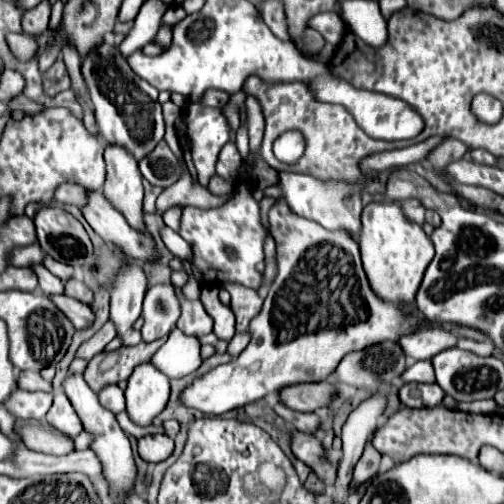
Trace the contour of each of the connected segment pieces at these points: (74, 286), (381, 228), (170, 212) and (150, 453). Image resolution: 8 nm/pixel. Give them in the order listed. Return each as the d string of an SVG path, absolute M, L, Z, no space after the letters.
M69 279L65 283L65 295L73 297L73 299L79 299L83 303L91 303L91 299L93 299L93 293L87 289L87 285L83 285L77 279Z
M369 203L363 209L361 221L363 229L359 235L359 247L369 287L383 301L411 305L415 301L423 273L435 253L431 239L425 235L421 225L409 221L403 215L399 203Z
M173 207L173 209L167 209L167 213L163 213L165 225L175 231L179 229L179 217L181 217L181 207Z
M163 433L145 435L139 439L139 455L149 463L165 461L173 451L173 439Z

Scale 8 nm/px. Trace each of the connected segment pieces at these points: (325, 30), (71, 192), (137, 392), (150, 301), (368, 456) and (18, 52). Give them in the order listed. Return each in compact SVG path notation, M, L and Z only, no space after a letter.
M319 13L319 15L315 15L315 17L309 21L309 25L311 25L315 31L319 31L327 43L331 43L331 45L335 45L335 47L339 45L341 37L343 37L343 27L345 27L345 23L343 23L343 19L341 19L337 13Z
M63 183L63 185L59 185L55 189L55 197L53 199L59 201L59 203L71 203L71 205L81 207L87 201L87 193L85 193L83 187L79 187L75 183Z
M143 363L129 377L125 395L129 419L141 427L149 427L169 401L169 377L151 363Z
M171 283L155 285L147 291L143 301L143 327L141 335L143 341L155 341L165 337L179 319L179 301Z
M367 441L363 455L361 455L361 459L359 459L357 465L355 465L355 473L353 473L353 483L351 483L351 487L357 487L359 483L371 479L371 477L379 471L381 455L379 455L379 451L375 451L373 445L369 445L369 443L371 443L371 441Z
M7 33L5 39L7 39L7 45L9 45L11 53L19 61L29 61L41 49L39 37L35 37L35 35L27 35L27 33Z

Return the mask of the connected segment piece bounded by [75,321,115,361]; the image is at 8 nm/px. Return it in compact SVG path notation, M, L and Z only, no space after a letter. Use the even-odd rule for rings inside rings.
M107 321L91 339L87 339L85 343L81 343L81 347L77 349L75 357L79 359L93 359L97 353L103 351L103 347L115 337L115 327L111 325L111 321Z

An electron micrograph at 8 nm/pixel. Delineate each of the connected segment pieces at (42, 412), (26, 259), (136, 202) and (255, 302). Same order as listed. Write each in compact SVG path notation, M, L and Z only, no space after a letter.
M15 389L7 397L5 407L13 417L19 419L43 419L51 407L51 401L53 401L53 393L45 393L45 391L29 393Z
M35 243L35 245L27 245L27 247L19 247L19 249L13 249L9 253L9 265L15 265L15 267L29 267L33 263L41 263L43 261L43 249Z
M119 145L105 147L105 161L107 181L103 185L103 195L117 211L121 211L133 229L143 231L143 185L137 161Z
M223 283L223 287L231 295L231 311L235 313L235 321L237 321L235 329L237 329L237 333L245 333L251 317L255 317L255 313L259 313L263 299L257 295L255 289L247 289L237 283Z

